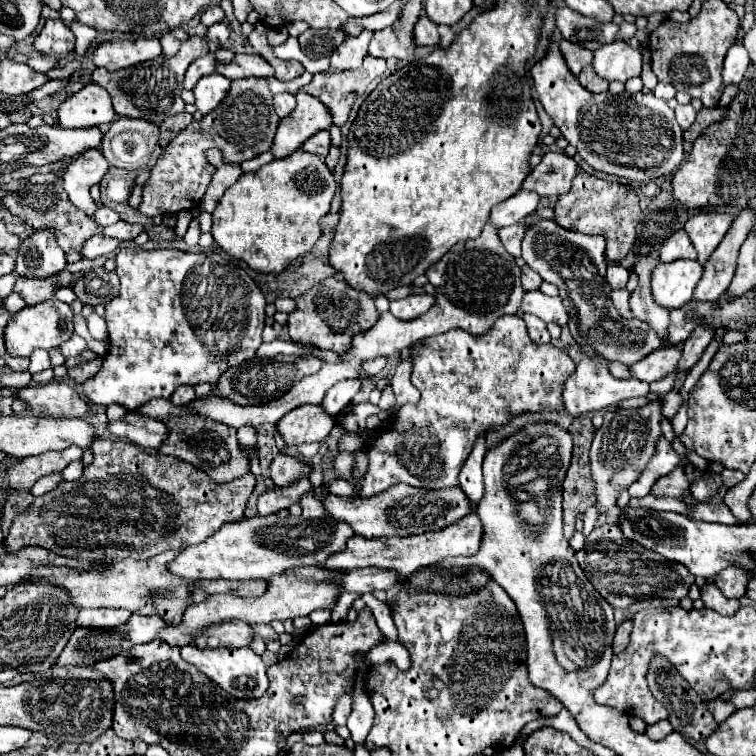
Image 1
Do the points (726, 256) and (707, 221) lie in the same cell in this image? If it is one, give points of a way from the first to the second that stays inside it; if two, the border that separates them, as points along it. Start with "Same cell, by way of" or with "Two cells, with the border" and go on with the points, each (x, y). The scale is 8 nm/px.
Two cells, with the border (703, 265), (706, 265), (714, 250), (718, 249), (720, 242), (728, 233), (734, 218)

